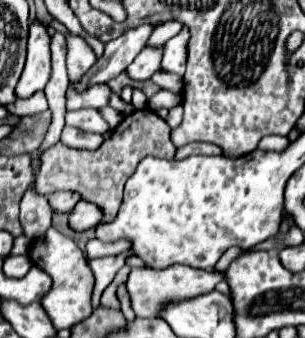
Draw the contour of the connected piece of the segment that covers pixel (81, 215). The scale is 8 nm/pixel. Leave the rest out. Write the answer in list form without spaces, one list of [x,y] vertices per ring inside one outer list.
[[[79,200],[69,214],[69,224],[73,230],[87,230],[95,228],[101,222],[101,210],[97,204],[89,204],[87,200]]]

